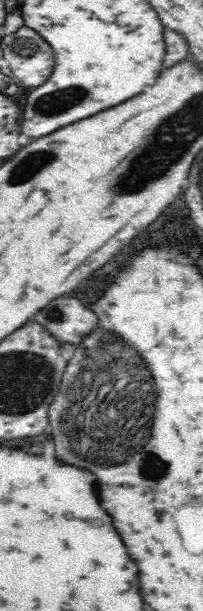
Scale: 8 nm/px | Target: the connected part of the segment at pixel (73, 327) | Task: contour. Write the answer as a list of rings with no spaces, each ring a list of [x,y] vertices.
[[[58,298],[50,304],[50,310],[44,308],[36,314],[36,321],[45,326],[56,340],[72,342],[78,345],[100,326],[94,310],[82,304],[78,298]]]

